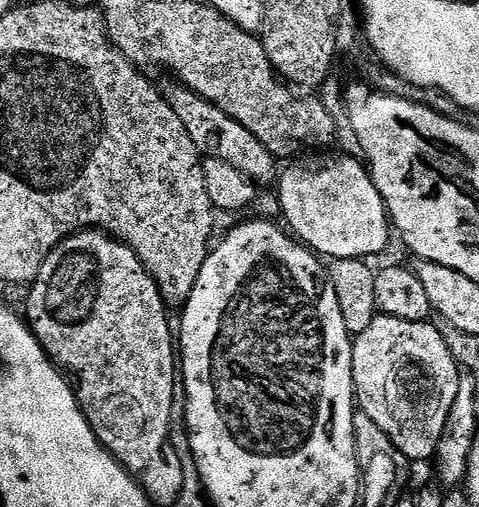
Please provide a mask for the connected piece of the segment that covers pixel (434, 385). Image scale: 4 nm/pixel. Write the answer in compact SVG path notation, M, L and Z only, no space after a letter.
M376 315L373 323L354 338L351 366L355 399L362 413L393 439L408 462L430 462L449 419L449 407L457 399L461 374L449 341L427 321Z

